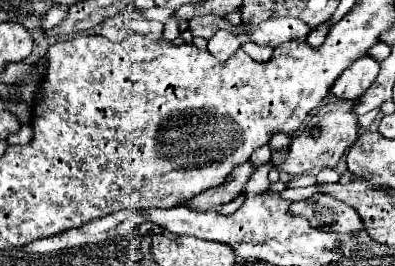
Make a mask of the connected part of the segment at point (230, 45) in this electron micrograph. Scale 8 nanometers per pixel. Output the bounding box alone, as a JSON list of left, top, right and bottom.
[208,30,242,62]

